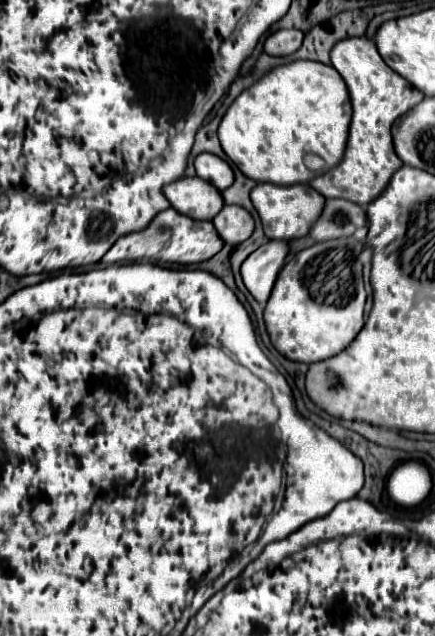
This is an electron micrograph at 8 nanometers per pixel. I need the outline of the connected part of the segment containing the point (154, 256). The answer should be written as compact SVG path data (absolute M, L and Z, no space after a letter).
M170 207L166 211L160 211L148 223L146 229L120 237L112 245L112 249L102 257L102 263L112 265L112 263L124 263L124 261L152 259L152 261L170 261L170 263L190 265L190 263L200 263L200 261L214 257L222 247L224 247L224 241L220 239L220 235L216 233L216 229L210 221L190 219Z

